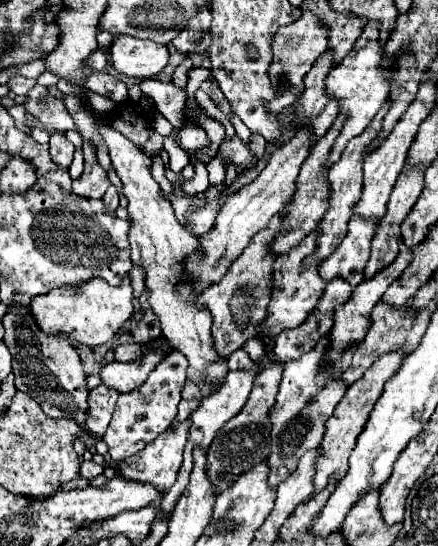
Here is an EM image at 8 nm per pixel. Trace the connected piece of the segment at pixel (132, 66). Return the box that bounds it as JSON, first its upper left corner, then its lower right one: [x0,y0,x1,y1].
[112,36,170,78]

